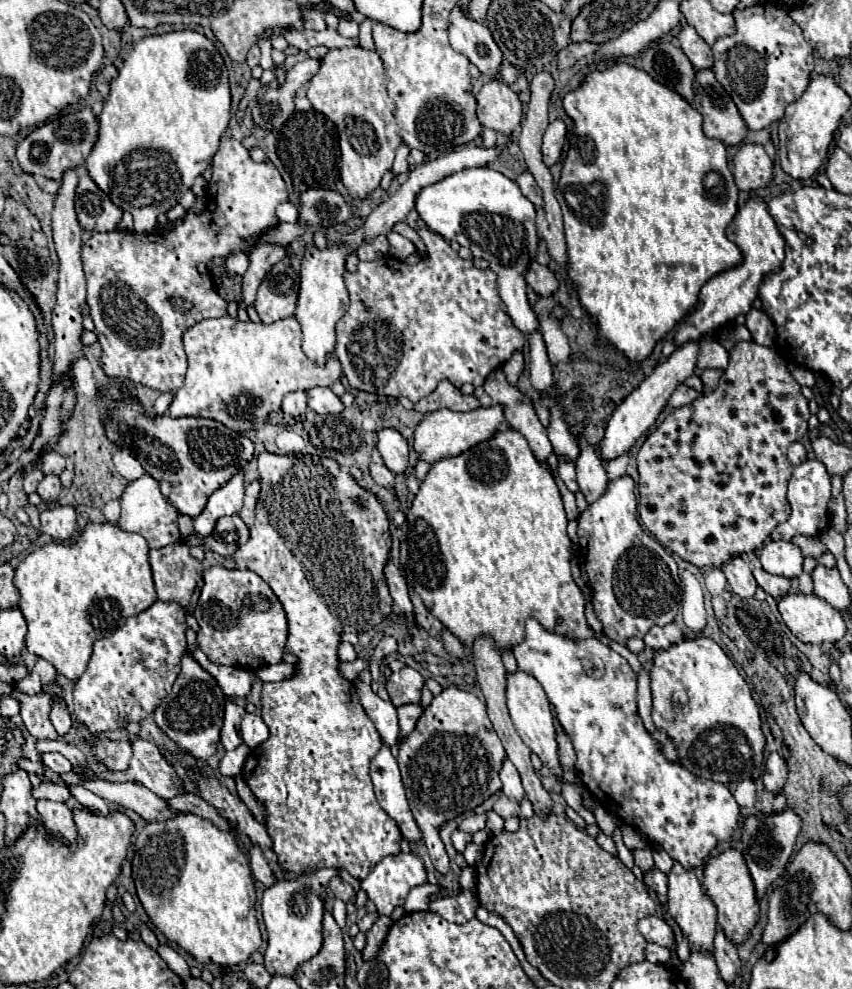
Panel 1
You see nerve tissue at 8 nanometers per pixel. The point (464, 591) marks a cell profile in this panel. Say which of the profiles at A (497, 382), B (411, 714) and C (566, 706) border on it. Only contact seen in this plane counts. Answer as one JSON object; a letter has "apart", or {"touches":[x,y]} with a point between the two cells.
{"A":{"touches":[527,441]},"B":"apart","C":{"touches":[548,630]}}

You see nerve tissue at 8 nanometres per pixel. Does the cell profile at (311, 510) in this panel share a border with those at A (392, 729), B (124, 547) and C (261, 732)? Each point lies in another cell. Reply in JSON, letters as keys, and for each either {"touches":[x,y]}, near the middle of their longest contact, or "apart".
{"A":{"touches":[366,712]},"B":"apart","C":{"touches":[268,730]}}

